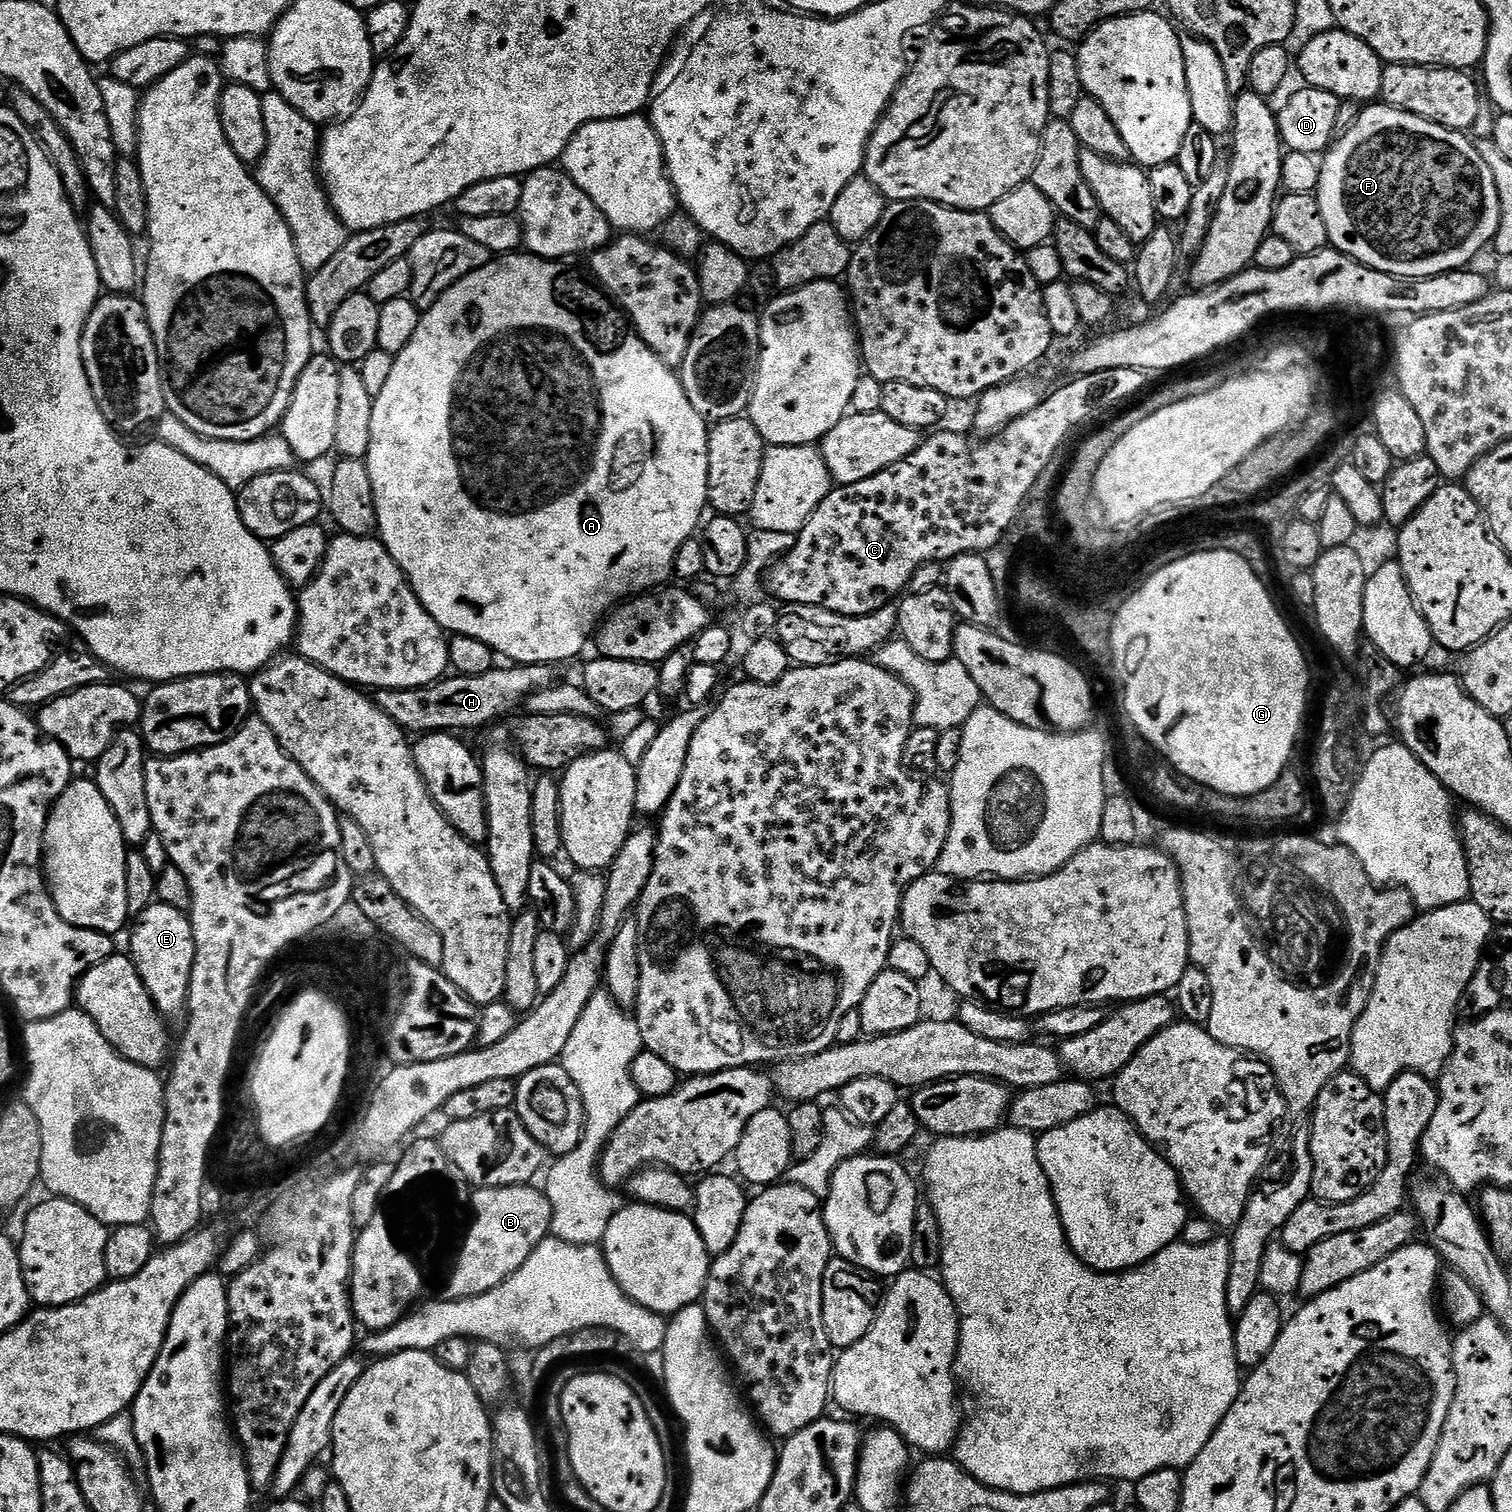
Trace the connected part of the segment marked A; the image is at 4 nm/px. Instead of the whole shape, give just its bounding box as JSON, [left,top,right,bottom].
[366,254,710,666]

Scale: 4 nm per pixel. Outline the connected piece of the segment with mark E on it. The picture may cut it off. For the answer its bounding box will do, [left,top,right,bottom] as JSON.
[127,902,196,1018]

